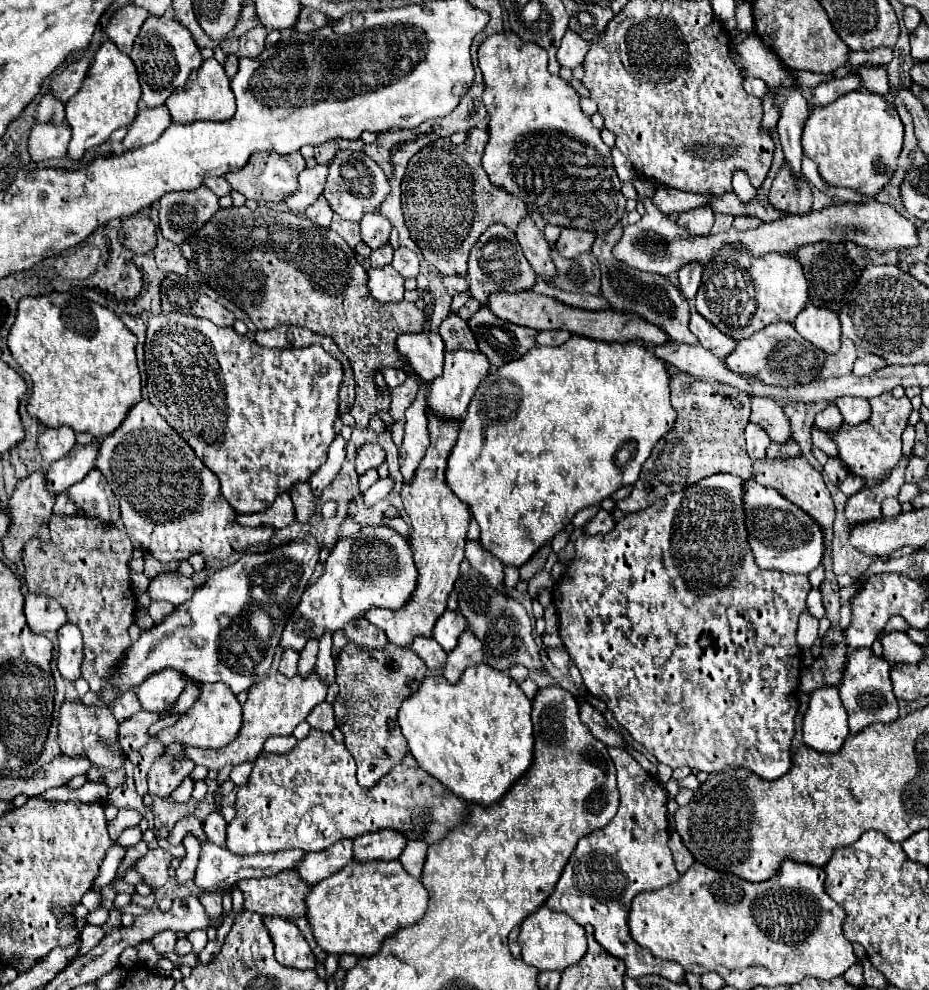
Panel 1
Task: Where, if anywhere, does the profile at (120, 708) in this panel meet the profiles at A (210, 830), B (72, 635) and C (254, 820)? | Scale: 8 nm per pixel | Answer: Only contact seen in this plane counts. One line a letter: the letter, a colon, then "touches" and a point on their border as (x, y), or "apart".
A: apart
B: apart
C: apart

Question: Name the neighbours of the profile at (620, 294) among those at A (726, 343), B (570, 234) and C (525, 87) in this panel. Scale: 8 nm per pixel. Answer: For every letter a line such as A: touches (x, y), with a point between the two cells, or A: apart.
A: touches (691, 330)
B: touches (593, 242)
C: touches (610, 229)

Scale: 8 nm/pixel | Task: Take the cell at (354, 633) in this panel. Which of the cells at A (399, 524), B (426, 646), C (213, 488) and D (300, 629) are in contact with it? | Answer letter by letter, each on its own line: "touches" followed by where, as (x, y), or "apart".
A: apart
B: apart
C: apart
D: touches (352, 621)

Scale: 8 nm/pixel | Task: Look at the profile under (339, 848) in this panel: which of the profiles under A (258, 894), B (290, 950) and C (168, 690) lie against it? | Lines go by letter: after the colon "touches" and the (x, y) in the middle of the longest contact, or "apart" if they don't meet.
A: touches (303, 878)
B: apart
C: apart

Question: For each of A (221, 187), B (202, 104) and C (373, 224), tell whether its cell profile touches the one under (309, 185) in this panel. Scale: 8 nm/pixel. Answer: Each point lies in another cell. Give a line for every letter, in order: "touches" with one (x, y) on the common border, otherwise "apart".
A: apart
B: apart
C: apart

